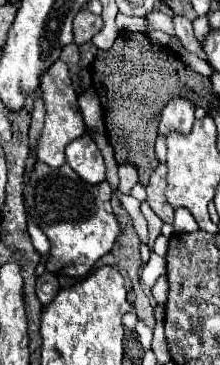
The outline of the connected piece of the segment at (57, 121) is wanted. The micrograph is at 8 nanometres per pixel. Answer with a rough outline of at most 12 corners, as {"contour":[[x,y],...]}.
{"contour":[[66,62],[42,76],[46,122],[36,146],[50,168],[86,134]]}

